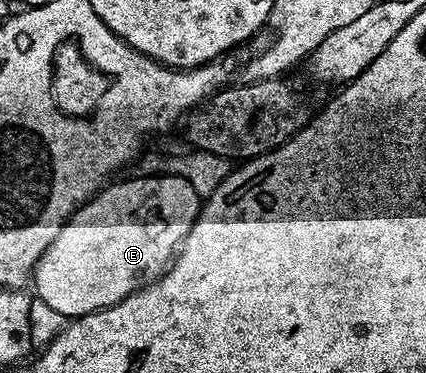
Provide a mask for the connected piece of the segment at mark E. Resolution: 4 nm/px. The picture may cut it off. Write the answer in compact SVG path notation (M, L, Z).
M133 176L133 180L120 180L101 188L88 203L77 208L72 218L61 226L58 238L46 246L34 273L34 296L43 307L58 310L66 318L79 318L121 304L130 293L155 284L167 272L200 215L202 197L181 176Z

